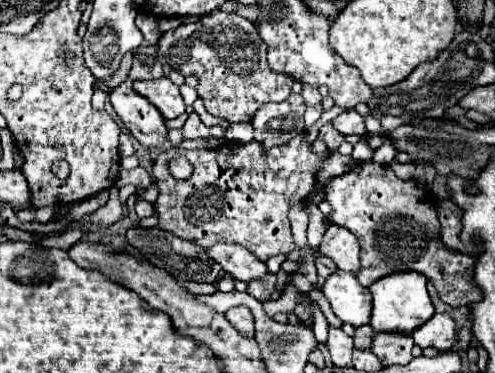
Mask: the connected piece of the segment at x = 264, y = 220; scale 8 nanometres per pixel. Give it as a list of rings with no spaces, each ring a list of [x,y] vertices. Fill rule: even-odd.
[[[304,133],[294,137],[294,141],[274,147],[274,149],[262,149],[256,141],[236,145],[226,143],[216,149],[204,149],[204,151],[188,151],[180,147],[170,147],[164,153],[158,155],[154,161],[152,177],[158,187],[158,201],[154,203],[154,209],[158,213],[158,227],[162,231],[168,231],[180,239],[194,241],[198,247],[208,249],[216,243],[236,243],[254,253],[256,259],[266,261],[274,255],[290,253],[296,245],[290,231],[290,219],[288,219],[288,205],[290,201],[306,201],[310,189],[316,181],[316,169],[324,159],[328,157],[328,151],[322,155],[312,153],[310,143],[304,141]],[[174,157],[186,157],[194,165],[194,173],[186,181],[178,181],[168,171],[168,161]]]

